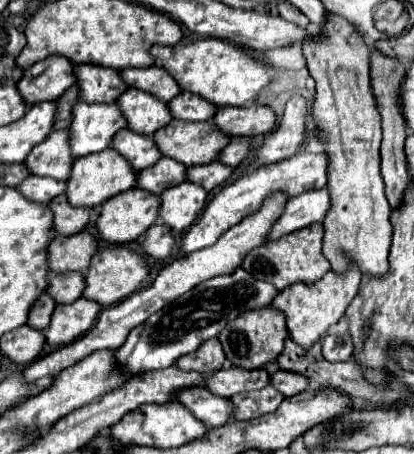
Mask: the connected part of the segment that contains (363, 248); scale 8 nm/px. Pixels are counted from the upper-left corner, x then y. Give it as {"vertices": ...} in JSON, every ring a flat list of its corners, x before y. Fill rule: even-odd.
{"vertices":[[329,16,321,28,317,42,305,42,303,54,307,68,317,82,317,96,313,116,321,128,321,140,329,156,331,208,323,222,323,254,335,272,347,270,349,258,357,262,361,272,383,276,389,270,387,254,391,246,389,202,383,192,383,178,379,172,379,144,381,118,369,84,369,54,365,40,345,18]]}

